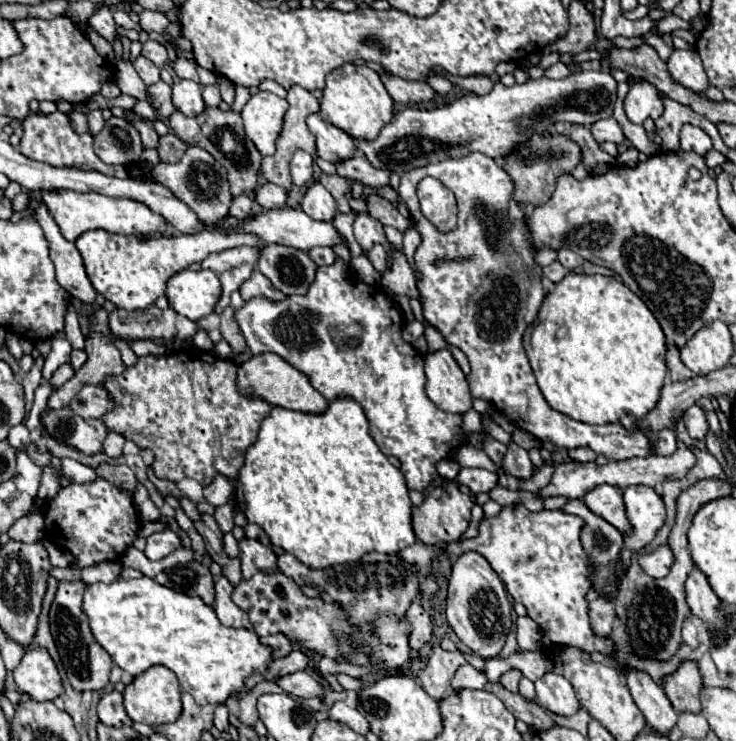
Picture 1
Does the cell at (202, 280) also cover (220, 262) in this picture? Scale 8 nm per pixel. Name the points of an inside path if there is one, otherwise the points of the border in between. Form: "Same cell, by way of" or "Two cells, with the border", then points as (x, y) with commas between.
Two cells, with the border (202, 270), (213, 271), (214, 273), (216, 273), (218, 279), (220, 280), (221, 297), (219, 302), (217, 302), (216, 311)

